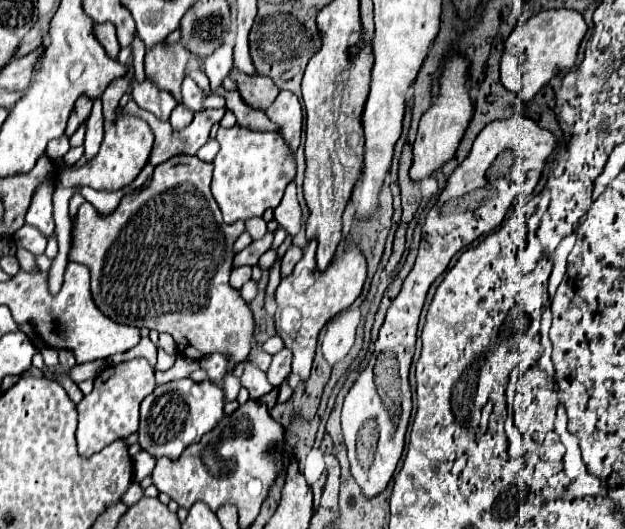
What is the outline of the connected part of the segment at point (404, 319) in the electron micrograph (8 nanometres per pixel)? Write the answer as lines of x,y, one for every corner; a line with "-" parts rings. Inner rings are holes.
515,113
509,119
491,121
477,135
471,153
453,171
453,175
447,181
445,191
441,193
439,201
429,211
425,225
423,225
423,241
419,245
417,261
415,261
411,273
407,275
407,279
403,281
401,293
391,303
385,323
379,331
379,339
375,343
377,361
375,361
373,369
367,367
365,371
361,371
361,375
357,377
355,385
349,389
345,403
343,403
341,427
343,427
343,435
345,435
345,445
349,451
351,475
355,477
357,485
361,487
361,491
367,499
373,499
375,495
385,491
385,487
389,485
389,481
395,475
395,467
397,467
401,453
403,453
407,423
409,423
409,415
411,415
409,367
411,367
413,353
415,353
419,313
421,313
421,307
425,303
431,283
447,269
451,257
457,251
469,247
473,241
479,239
479,235
493,231
503,221
505,213
513,207
515,201
521,201
533,193
533,189
537,187
541,173
545,169
547,157
553,153
555,145
557,145
557,137
549,129
543,129
531,117
521,117
-
507,147
515,149
513,167
511,167
509,175
491,179
487,175
487,171
493,165
493,161
497,159
497,155
501,151
505,151
-
371,419
375,419
377,427
379,427
379,445
377,445
371,465
367,469
363,469
357,459
355,439
357,439
359,429

